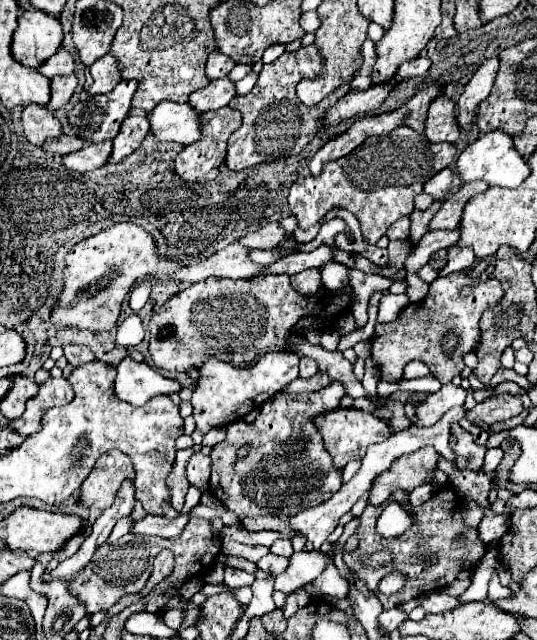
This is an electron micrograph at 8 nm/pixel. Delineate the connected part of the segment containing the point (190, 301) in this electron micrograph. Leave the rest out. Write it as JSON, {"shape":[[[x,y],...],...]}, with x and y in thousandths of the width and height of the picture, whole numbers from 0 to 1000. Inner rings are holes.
{"shape":[[[493,428],[471,438],[430,438],[430,434],[385,434],[378,441],[356,444],[322,466],[315,466],[277,503],[277,553],[292,575],[315,581],[352,581],[371,578],[385,559],[408,559],[412,566],[430,566],[434,572],[467,572],[482,553],[531,547],[534,522],[553,509],[568,494],[601,500],[609,516],[624,513],[624,503],[635,491],[654,491],[661,459],[654,447],[642,447],[639,459],[616,459],[609,450],[598,450],[590,463],[561,463],[538,441],[534,428]]]}

